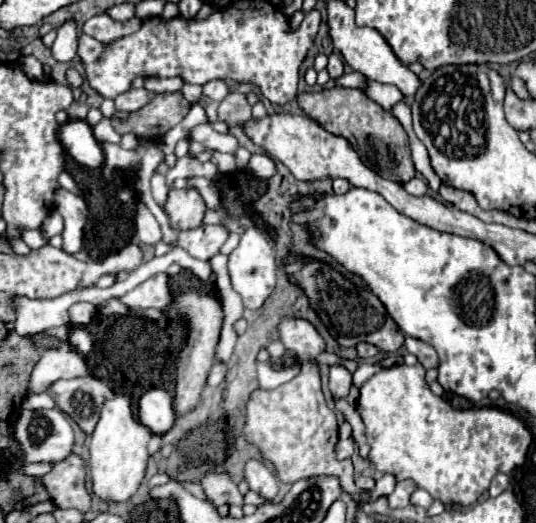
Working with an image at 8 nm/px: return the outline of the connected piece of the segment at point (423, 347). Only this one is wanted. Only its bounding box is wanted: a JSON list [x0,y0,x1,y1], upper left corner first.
[405,336,439,368]

